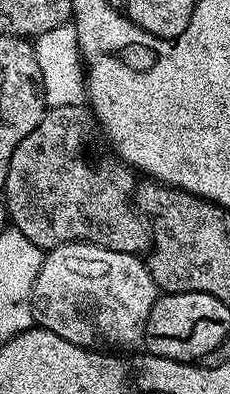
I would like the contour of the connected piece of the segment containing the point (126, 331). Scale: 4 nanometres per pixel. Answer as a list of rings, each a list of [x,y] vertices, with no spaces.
[[[62,243],[43,256],[37,281],[31,294],[31,312],[35,323],[78,347],[92,349],[135,349],[143,342],[145,325],[157,298],[155,278],[139,255],[98,247],[95,243]]]

